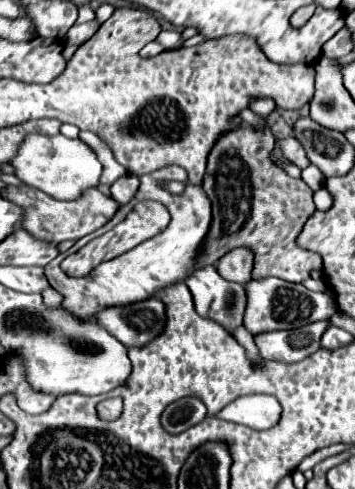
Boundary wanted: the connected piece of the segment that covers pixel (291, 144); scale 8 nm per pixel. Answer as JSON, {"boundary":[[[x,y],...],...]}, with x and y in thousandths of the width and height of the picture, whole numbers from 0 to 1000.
{"boundary":[[[797,282],[797,286],[786,286],[786,303],[792,303],[797,323],[803,323],[808,331],[842,339],[848,348],[870,339],[870,327],[865,327],[865,319],[859,319],[859,307],[854,307],[854,299],[848,299],[831,282]]]}

